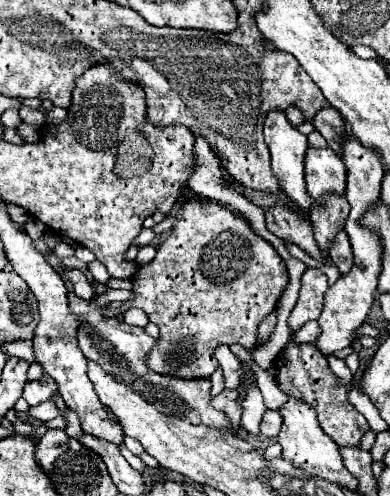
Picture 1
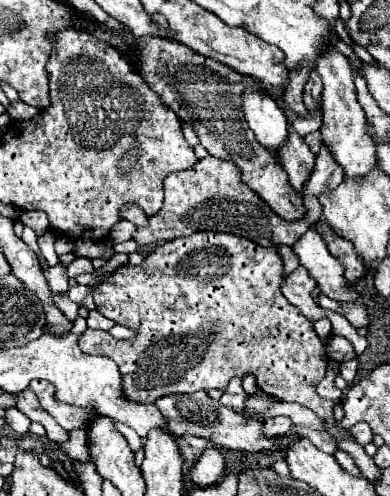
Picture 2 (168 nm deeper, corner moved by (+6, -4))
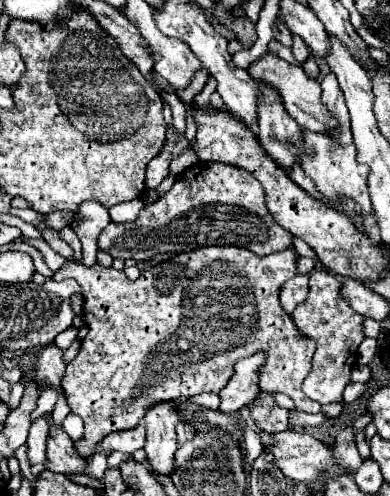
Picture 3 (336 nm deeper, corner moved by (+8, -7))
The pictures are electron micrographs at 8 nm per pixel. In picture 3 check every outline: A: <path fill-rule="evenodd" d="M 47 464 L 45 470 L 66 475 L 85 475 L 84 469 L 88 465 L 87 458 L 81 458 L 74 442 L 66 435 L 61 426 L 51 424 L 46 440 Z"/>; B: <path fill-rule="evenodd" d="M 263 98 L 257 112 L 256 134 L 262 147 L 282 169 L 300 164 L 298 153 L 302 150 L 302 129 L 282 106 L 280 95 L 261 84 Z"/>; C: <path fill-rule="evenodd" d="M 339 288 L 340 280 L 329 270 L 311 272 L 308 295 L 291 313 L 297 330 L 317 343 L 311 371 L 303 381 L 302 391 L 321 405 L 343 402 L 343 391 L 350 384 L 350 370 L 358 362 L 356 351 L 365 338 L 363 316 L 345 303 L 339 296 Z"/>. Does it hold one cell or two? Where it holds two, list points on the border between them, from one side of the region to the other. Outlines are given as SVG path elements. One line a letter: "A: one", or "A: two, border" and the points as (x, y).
A: one
B: one
C: one

